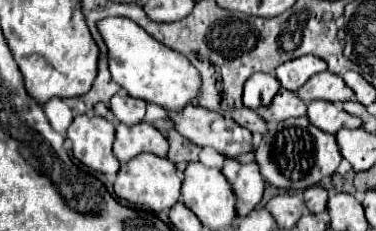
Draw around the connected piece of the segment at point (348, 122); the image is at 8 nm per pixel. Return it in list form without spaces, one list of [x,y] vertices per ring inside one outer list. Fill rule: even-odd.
[[[311,101],[307,105],[307,119],[311,121],[311,125],[315,125],[317,129],[335,135],[339,129],[357,129],[359,119],[351,117],[349,113],[343,113],[343,109],[335,103],[329,101]]]

